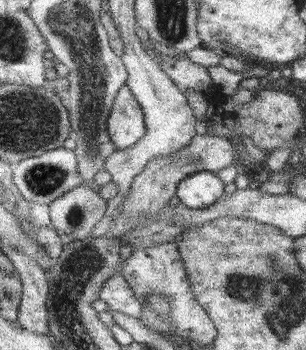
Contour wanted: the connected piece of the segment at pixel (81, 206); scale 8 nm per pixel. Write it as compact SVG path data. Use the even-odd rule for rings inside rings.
M79 185L50 204L51 227L68 235L68 239L65 239L65 242L82 240L93 235L95 225L105 217L107 211L108 202L99 192L95 193L93 189L85 187L85 185Z

